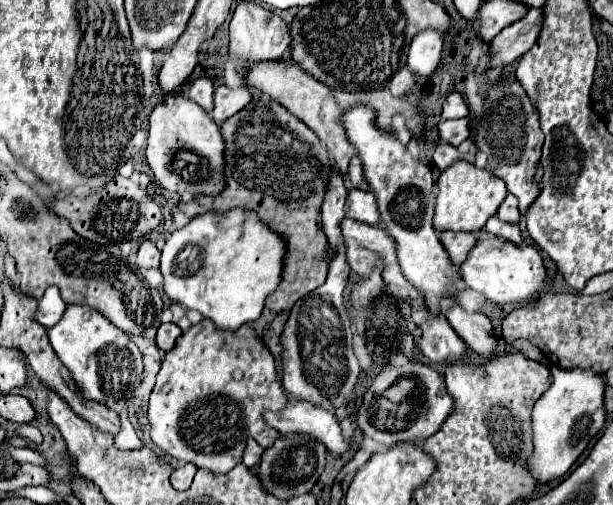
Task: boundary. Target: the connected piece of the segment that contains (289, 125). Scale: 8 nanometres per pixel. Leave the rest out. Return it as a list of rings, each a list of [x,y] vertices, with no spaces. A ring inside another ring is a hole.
[[[260,98],[258,104],[246,106],[242,112],[232,116],[222,124],[222,138],[226,142],[226,188],[220,196],[196,196],[194,202],[186,204],[180,202],[180,210],[190,218],[202,212],[222,214],[230,208],[246,208],[260,216],[260,220],[274,228],[286,240],[286,256],[284,256],[284,270],[282,280],[270,298],[266,298],[266,308],[274,312],[290,310],[296,300],[318,288],[328,274],[328,264],[324,260],[326,250],[326,236],[316,224],[316,216],[320,214],[320,206],[324,200],[324,190],[330,178],[332,160],[328,156],[328,148],[318,140],[318,136],[294,114],[290,114],[284,106],[274,102],[272,98]]]

